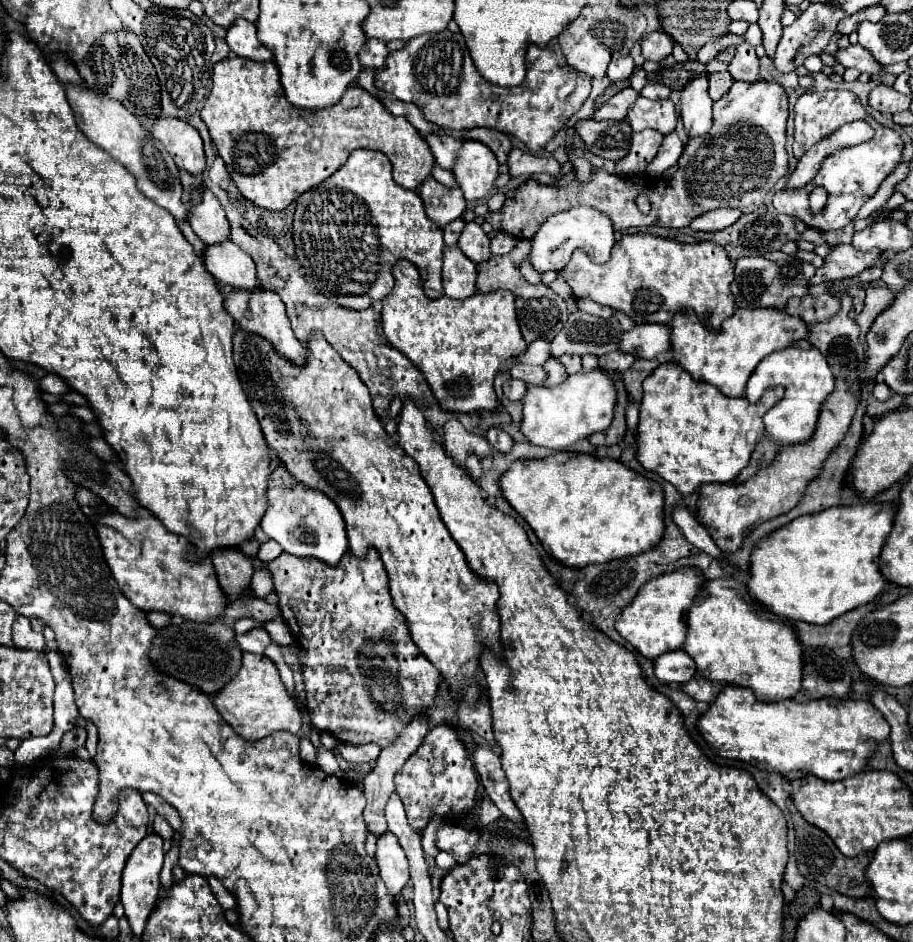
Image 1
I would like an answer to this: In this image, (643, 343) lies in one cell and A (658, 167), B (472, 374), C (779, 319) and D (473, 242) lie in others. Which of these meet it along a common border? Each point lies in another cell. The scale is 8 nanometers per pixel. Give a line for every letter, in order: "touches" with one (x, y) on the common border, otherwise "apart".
A: apart
B: apart
C: touches (670, 337)
D: apart

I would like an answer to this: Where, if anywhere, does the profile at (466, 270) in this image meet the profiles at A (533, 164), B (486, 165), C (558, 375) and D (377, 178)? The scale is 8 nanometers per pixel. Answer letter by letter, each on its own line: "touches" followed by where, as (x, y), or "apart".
A: apart
B: apart
C: apart
D: touches (441, 271)

